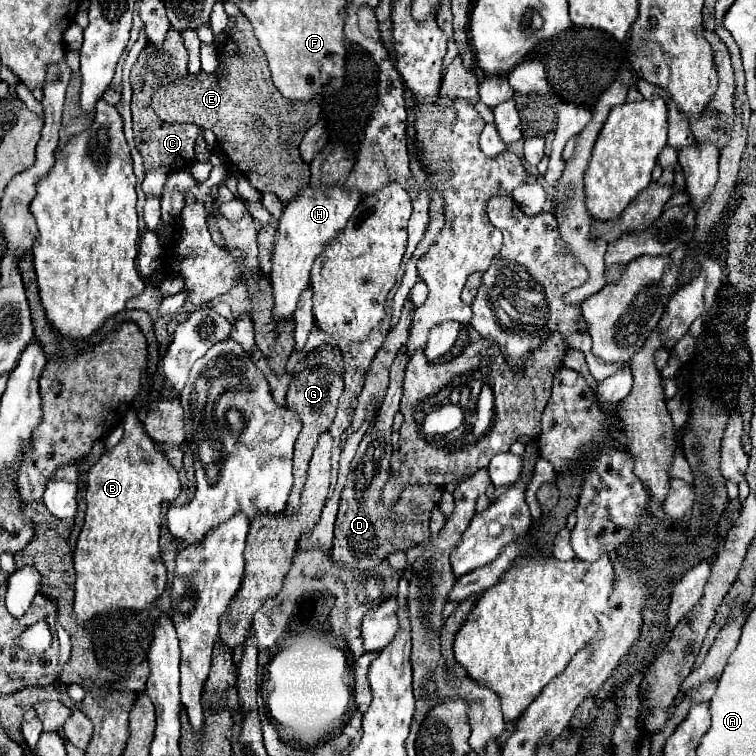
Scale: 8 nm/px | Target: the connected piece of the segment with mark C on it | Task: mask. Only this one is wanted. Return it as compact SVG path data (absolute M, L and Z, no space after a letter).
M170 27L166 41L160 47L146 45L140 53L138 61L130 73L132 85L132 119L134 119L134 139L136 147L144 157L144 169L152 169L156 165L164 165L168 171L188 169L194 163L194 143L200 133L194 123L164 123L152 111L152 91L160 87L160 83L170 83L172 79L182 79L188 73L188 53L184 49L180 33Z

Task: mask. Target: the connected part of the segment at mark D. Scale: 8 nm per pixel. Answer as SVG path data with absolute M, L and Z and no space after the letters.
M400 347L392 363L392 369L390 369L390 385L382 401L382 407L378 411L376 425L372 425L372 429L360 441L358 453L354 455L350 463L346 487L342 489L340 511L338 511L336 529L334 529L332 559L338 563L346 563L350 567L360 567L360 571L374 569L390 553L402 551L402 549L406 551L412 545L428 539L430 537L430 513L442 497L442 489L436 485L408 485L406 489L402 489L394 505L382 503L382 489L392 477L390 435L392 435L392 419L400 411L402 379L404 379L406 361L408 361L408 351L406 347Z

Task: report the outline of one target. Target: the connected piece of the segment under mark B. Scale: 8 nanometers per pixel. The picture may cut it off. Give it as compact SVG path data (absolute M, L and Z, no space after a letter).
M130 409L124 417L124 437L88 473L88 509L74 549L74 615L78 621L114 609L144 609L164 593L166 567L158 543L160 513L162 503L174 501L182 489L176 469L156 449L136 411Z

